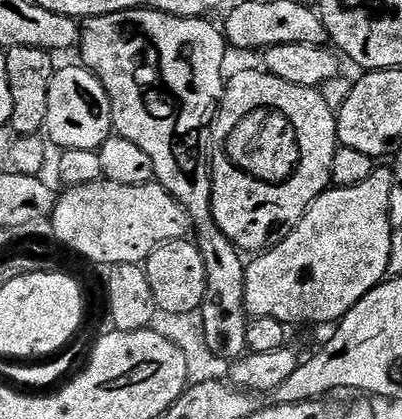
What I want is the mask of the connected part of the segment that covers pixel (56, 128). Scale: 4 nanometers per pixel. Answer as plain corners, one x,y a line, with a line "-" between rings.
82,64
56,69
49,84
49,112
47,113
46,137
59,146
60,151
73,148
98,150
105,140
112,137
111,101
101,80

